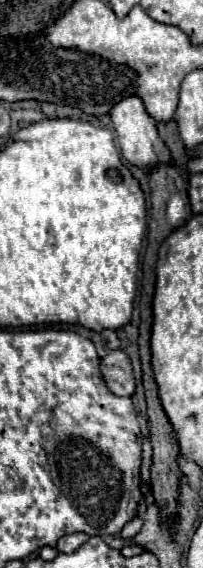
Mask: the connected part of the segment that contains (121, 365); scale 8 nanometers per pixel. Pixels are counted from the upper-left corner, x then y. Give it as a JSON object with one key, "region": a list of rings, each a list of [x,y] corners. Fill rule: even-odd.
{"region":[[[110,351],[100,359],[100,371],[108,389],[118,397],[132,397],[134,373],[130,359],[124,351]]]}

